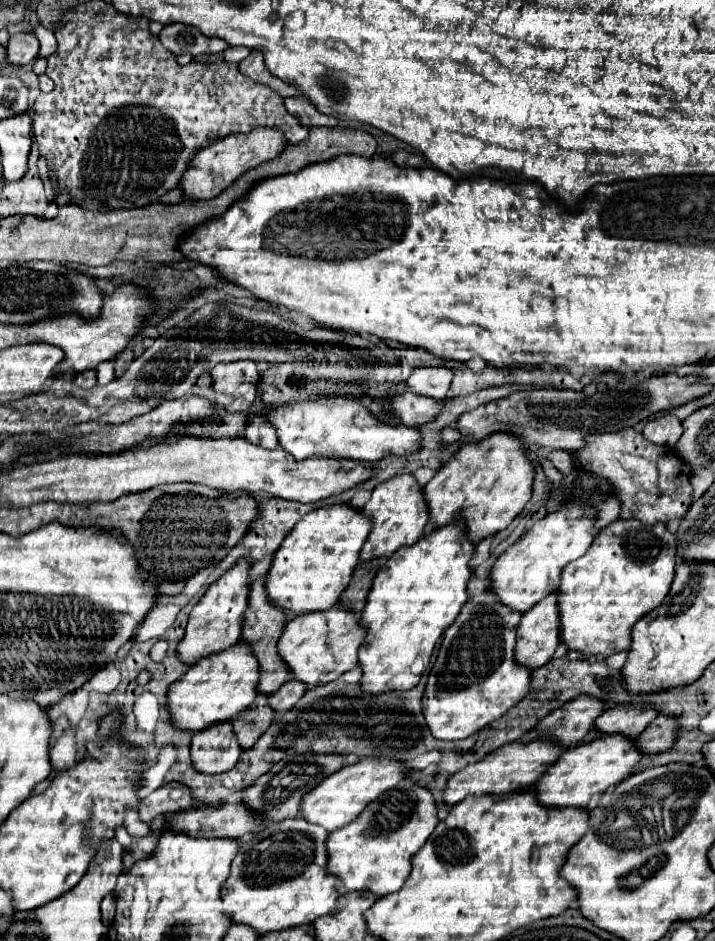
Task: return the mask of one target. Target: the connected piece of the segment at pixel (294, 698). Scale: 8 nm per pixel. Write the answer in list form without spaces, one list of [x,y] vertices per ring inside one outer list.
[[[289,681],[277,693],[269,695],[269,707],[273,711],[285,713],[285,711],[295,707],[295,703],[303,697],[303,693],[305,693],[305,685],[301,685],[297,681]]]

